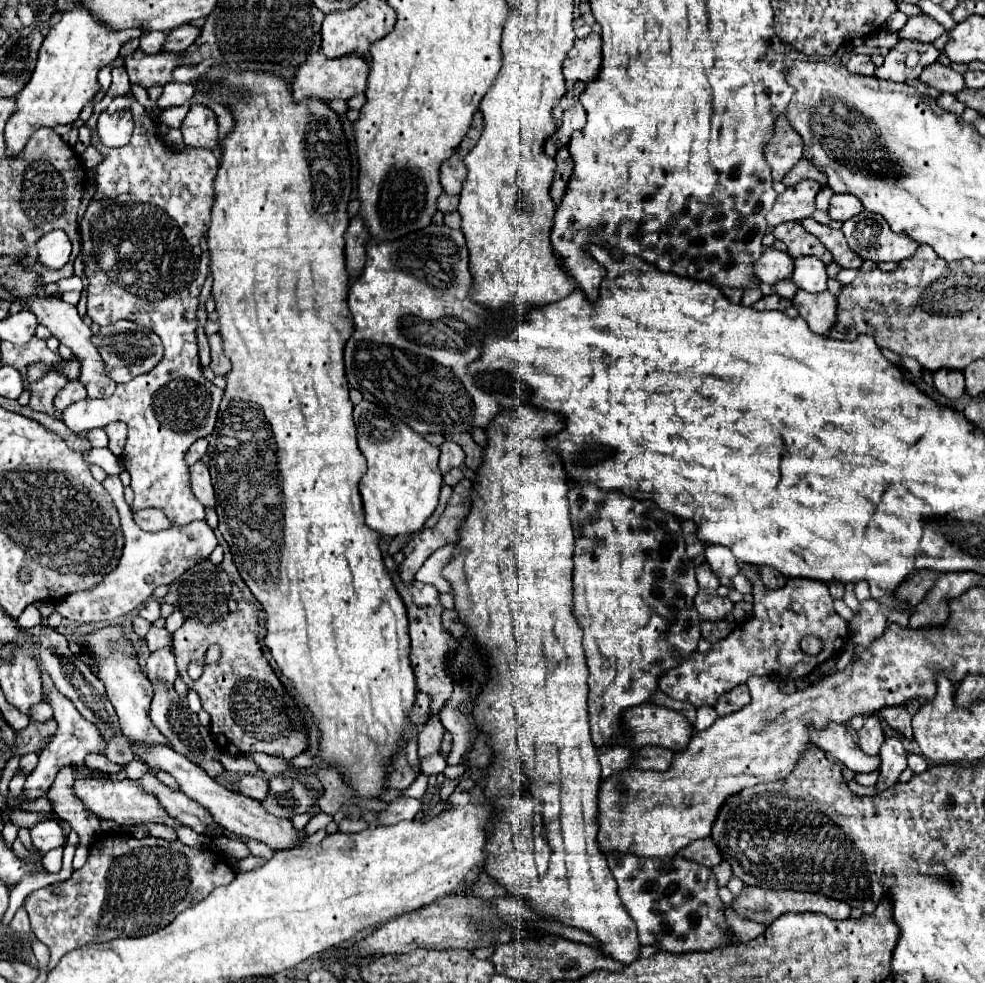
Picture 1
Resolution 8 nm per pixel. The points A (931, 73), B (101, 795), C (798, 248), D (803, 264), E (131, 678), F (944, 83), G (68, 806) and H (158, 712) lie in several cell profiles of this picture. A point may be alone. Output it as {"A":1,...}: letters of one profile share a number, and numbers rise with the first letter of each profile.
{"A":1,"B":2,"C":3,"D":4,"E":5,"F":1,"G":6,"H":7}

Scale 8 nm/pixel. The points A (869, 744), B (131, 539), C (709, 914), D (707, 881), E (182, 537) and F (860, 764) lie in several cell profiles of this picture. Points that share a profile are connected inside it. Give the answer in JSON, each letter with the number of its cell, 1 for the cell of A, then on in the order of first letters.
{"A":1,"B":2,"C":3,"D":3,"E":2,"F":4}

